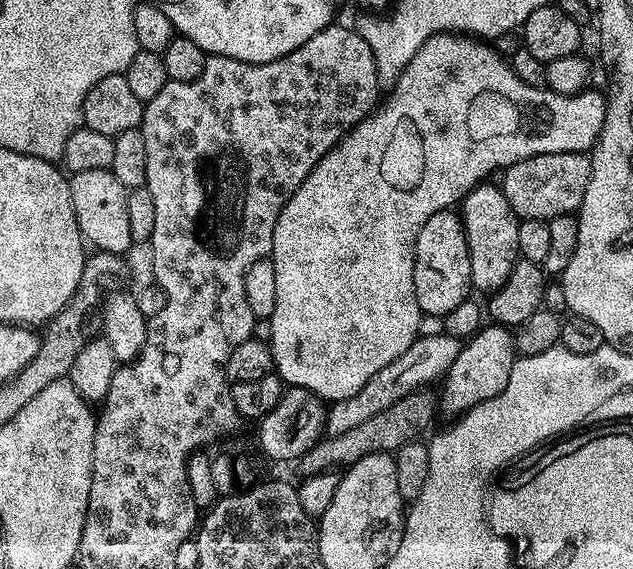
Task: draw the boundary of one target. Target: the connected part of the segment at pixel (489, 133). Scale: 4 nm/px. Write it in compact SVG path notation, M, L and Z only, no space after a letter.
M440 32L428 38L428 42L424 42L424 46L416 50L406 69L398 75L394 87L385 93L384 99L374 111L365 116L356 127L351 128L335 148L324 154L324 158L316 162L308 178L304 178L304 182L300 182L296 191L287 198L286 205L276 218L275 240L270 247L276 270L276 310L269 319L272 322L272 334L268 343L276 374L283 385L307 388L323 402L352 398L352 394L356 394L356 390L360 390L360 386L364 386L364 382L368 382L372 374L384 370L388 362L396 362L396 358L400 358L400 354L404 354L404 350L408 350L408 346L412 346L412 342L420 335L418 327L424 314L416 302L414 251L416 238L424 222L428 222L432 214L461 205L471 190L489 181L494 171L511 168L516 162L524 162L524 158L532 158L536 154L589 153L598 141L606 113L606 96L603 93L585 90L574 96L560 96L546 86L532 86L518 77L505 55L502 57L496 49L489 48L486 44L489 43L469 34Z

